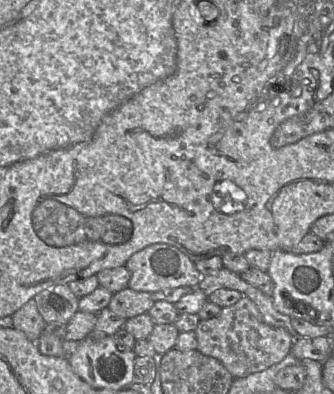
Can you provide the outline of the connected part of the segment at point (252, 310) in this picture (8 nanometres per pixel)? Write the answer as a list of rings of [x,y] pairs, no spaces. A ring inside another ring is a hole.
[[[242,296],[238,302],[231,306],[223,307],[216,317],[200,320],[194,332],[197,339],[197,350],[219,360],[234,378],[242,378],[261,372],[279,363],[291,352],[295,341],[295,338],[286,329],[267,324],[256,304],[246,296]]]

